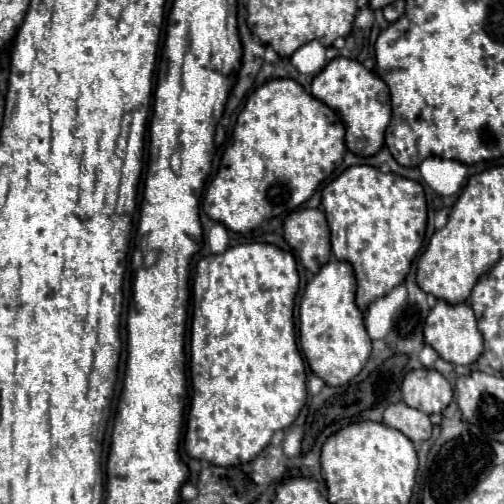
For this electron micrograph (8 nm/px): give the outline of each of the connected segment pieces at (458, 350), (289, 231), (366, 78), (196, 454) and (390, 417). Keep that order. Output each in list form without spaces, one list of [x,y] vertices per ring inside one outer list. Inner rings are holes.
[[[438,300],[436,306],[430,310],[426,322],[424,322],[424,340],[426,340],[428,346],[432,346],[440,354],[442,360],[452,362],[452,364],[468,366],[468,364],[476,362],[480,358],[480,354],[484,352],[482,334],[476,326],[474,312],[468,304],[450,306],[444,300]]]
[[[306,208],[306,210],[292,212],[284,222],[284,240],[300,258],[302,266],[314,274],[316,270],[320,270],[320,266],[324,266],[330,260],[330,228],[322,210]]]
[[[334,58],[312,80],[312,96],[336,110],[346,126],[346,146],[356,156],[374,156],[384,146],[384,132],[390,122],[390,94],[388,86],[360,62],[348,58]]]
[[[240,244],[228,248],[222,254],[206,256],[196,266],[194,278],[194,314],[192,314],[192,350],[190,350],[190,378],[192,378],[192,404],[188,412],[188,426],[186,426],[186,440],[184,450],[190,458],[206,460],[214,466],[238,466],[244,462],[252,462],[268,444],[276,430],[288,428],[300,414],[302,406],[306,404],[306,372],[304,360],[296,346],[294,336],[294,298],[298,292],[298,270],[296,260],[290,252],[280,250],[272,244]]]
[[[404,402],[392,404],[384,410],[384,424],[400,430],[412,442],[424,442],[432,436],[432,422],[428,414],[414,410]]]

